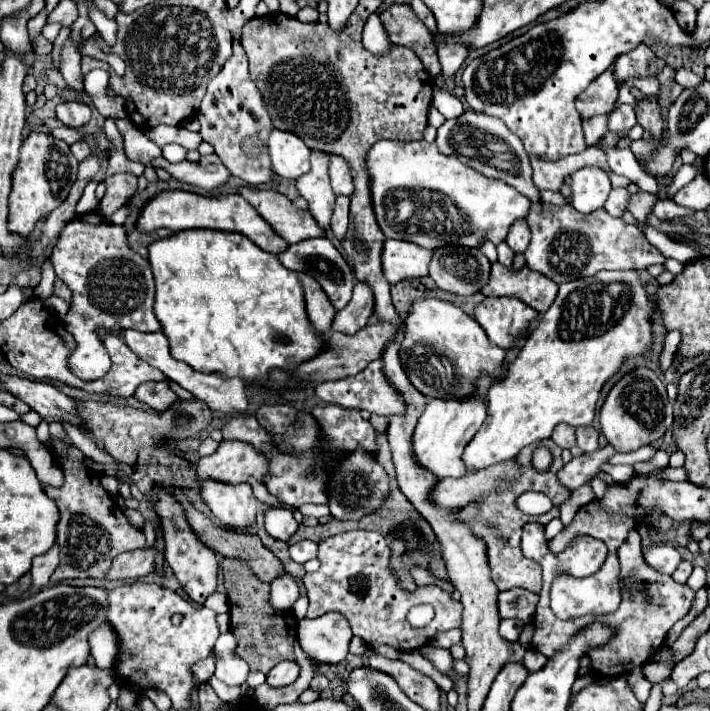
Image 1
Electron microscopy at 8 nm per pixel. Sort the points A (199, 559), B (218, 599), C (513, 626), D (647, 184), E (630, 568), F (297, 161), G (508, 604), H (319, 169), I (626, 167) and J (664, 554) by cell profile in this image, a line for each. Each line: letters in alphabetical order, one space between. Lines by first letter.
A
B
C
D I
E
F
G
H
J

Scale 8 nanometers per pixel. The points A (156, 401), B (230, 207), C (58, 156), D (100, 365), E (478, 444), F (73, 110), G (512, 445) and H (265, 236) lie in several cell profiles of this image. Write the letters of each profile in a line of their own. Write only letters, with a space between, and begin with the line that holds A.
A
B H
C
D
E G
F

